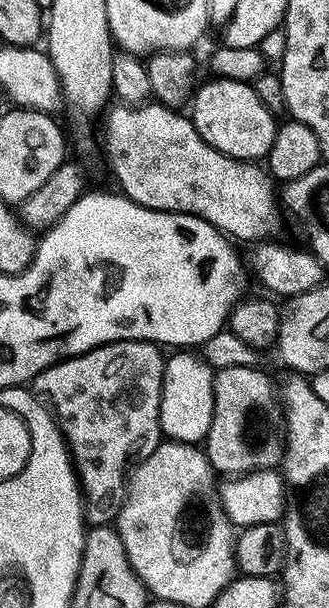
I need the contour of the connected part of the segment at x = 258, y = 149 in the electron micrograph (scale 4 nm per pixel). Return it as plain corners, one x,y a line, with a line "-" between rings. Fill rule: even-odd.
217,76
211,79
211,82
206,82
203,86
201,83
192,94
192,121
196,132
200,132
209,146
224,152
229,158
253,163
265,159
266,153
272,148
276,129
275,115
264,108
264,104
260,104
260,96
256,96
251,83

